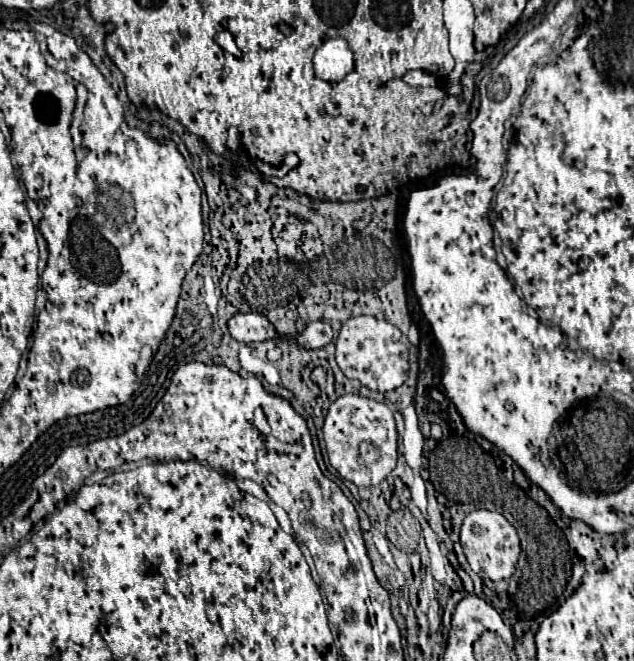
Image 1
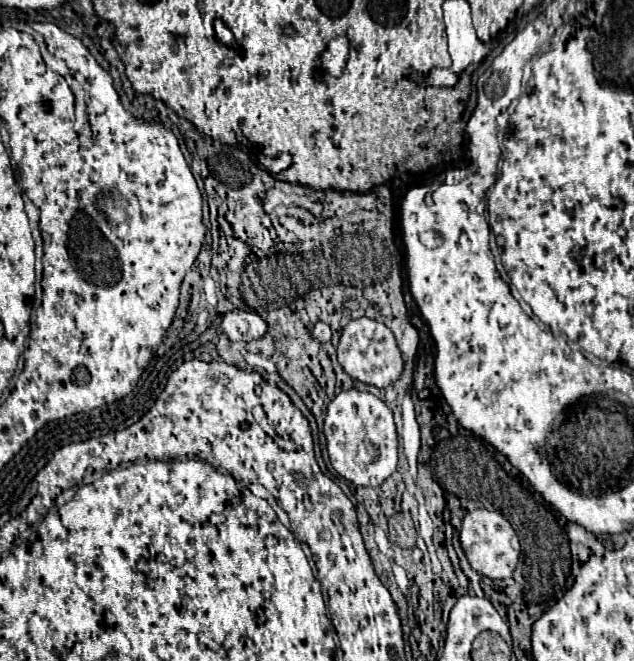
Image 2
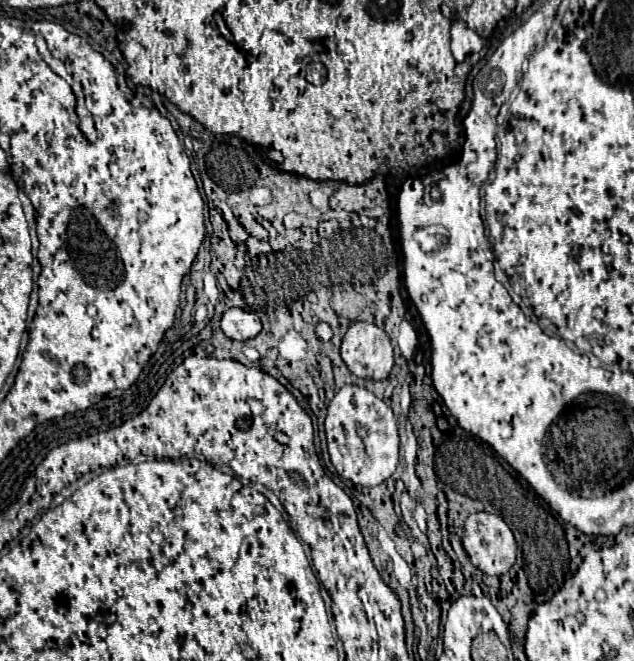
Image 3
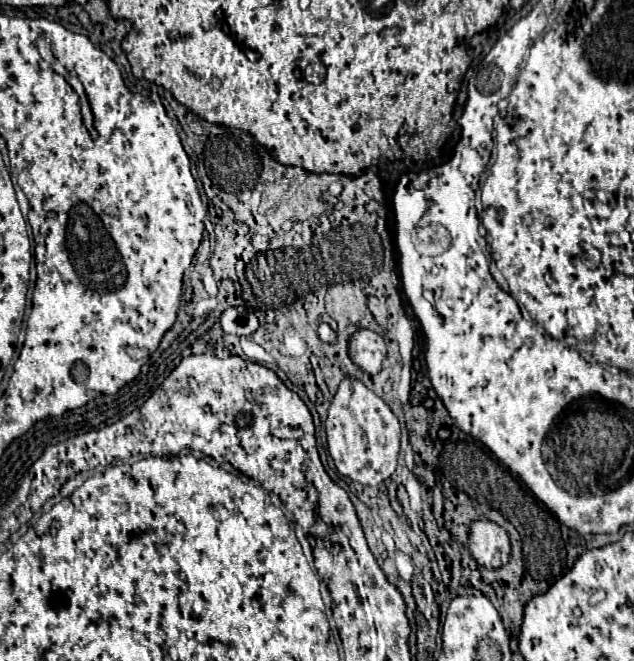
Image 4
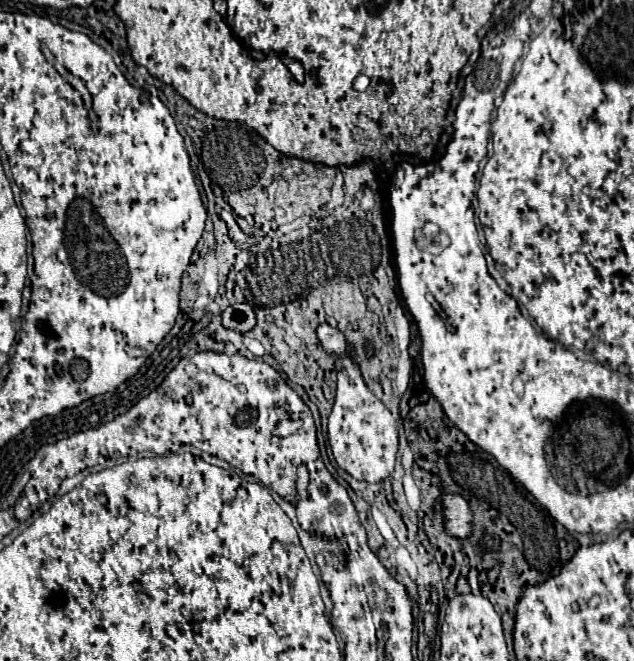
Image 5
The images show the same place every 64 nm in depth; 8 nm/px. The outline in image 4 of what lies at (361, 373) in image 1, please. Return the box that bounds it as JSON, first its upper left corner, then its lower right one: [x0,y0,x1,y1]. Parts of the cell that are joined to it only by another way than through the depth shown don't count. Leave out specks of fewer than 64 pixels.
[348,328,388,376]

